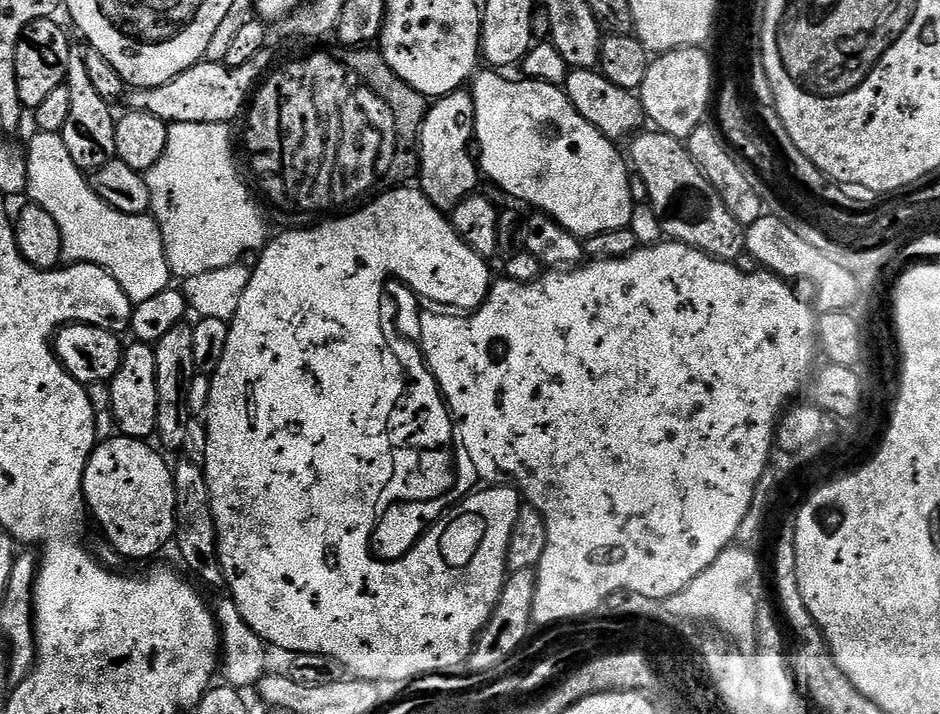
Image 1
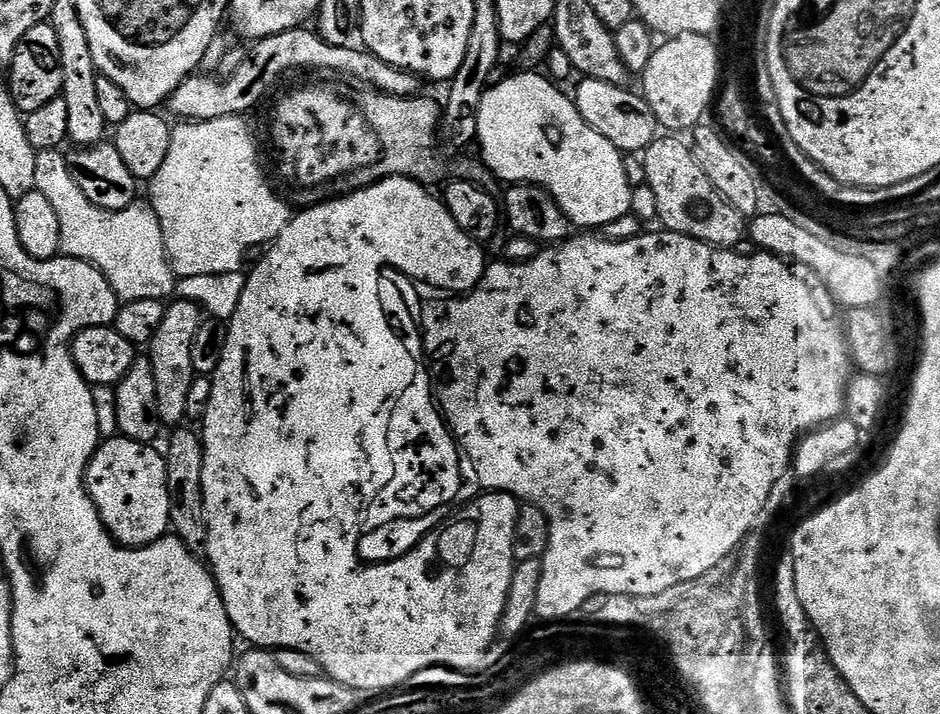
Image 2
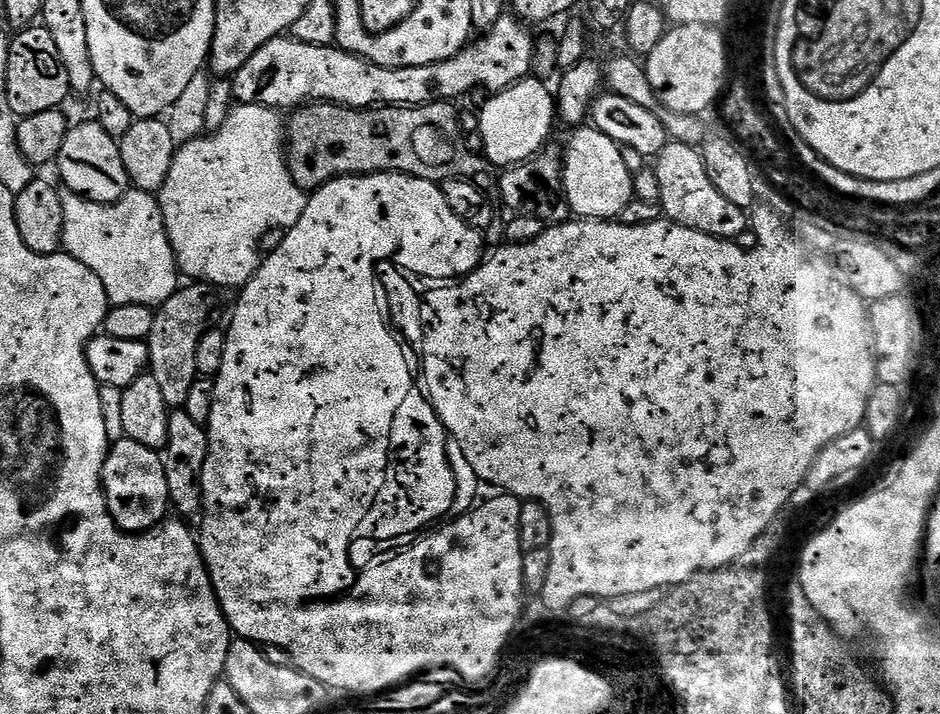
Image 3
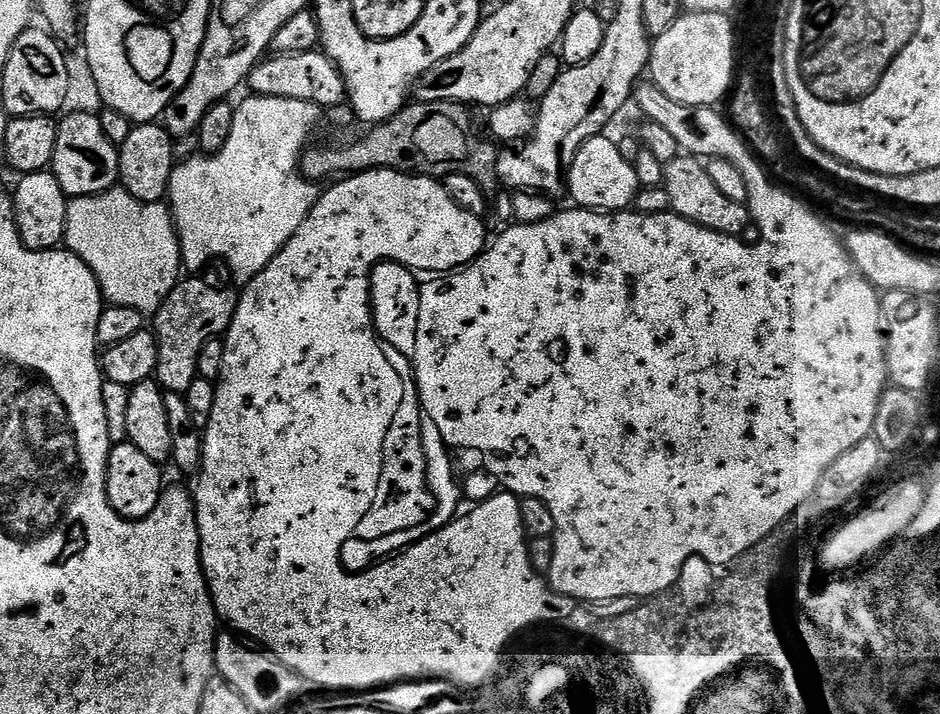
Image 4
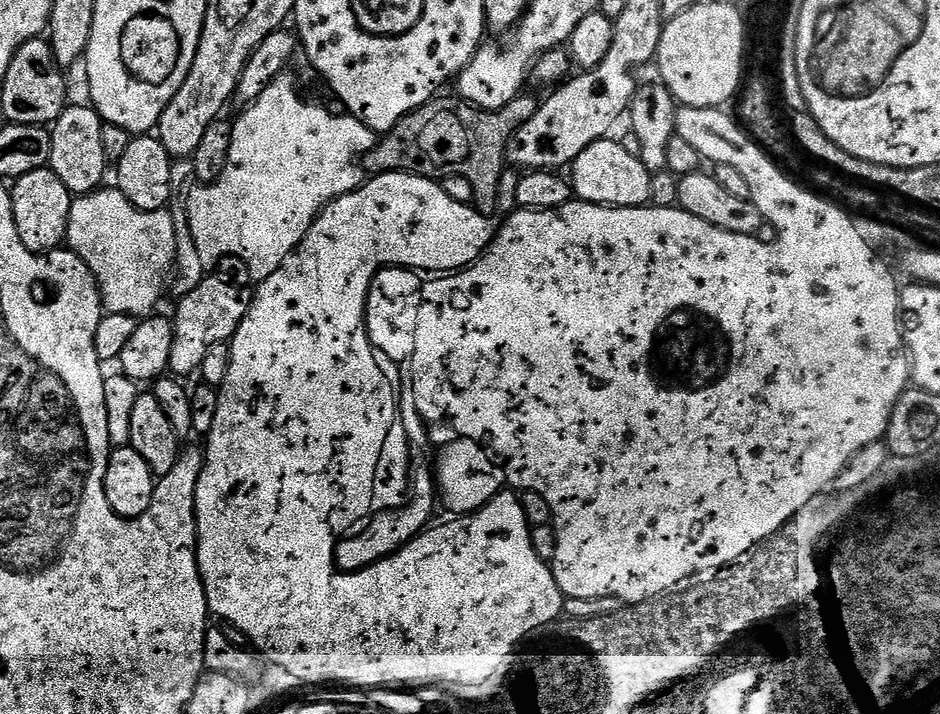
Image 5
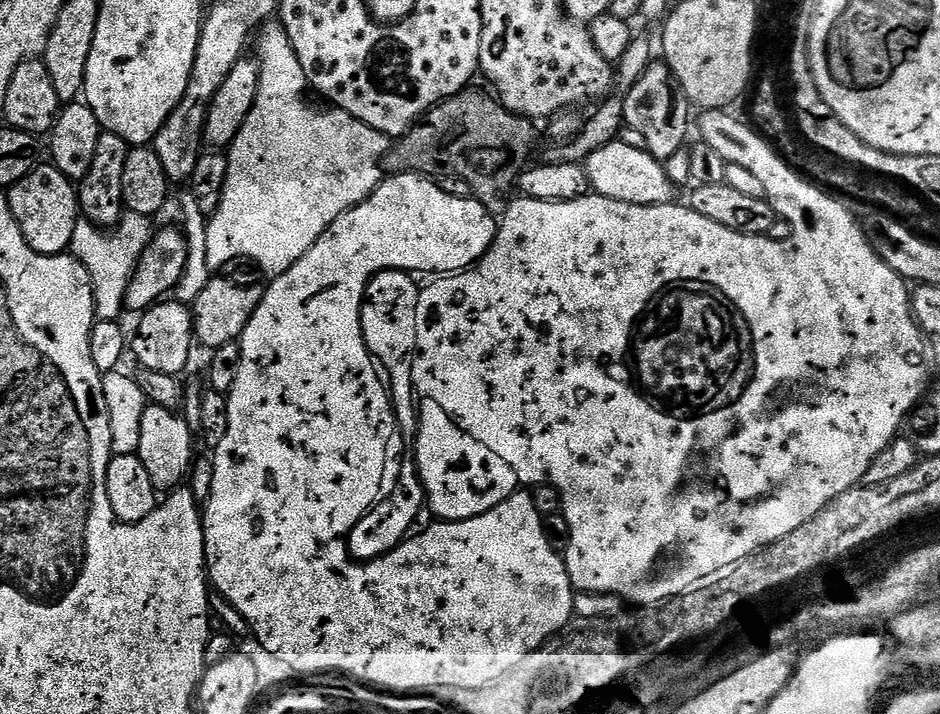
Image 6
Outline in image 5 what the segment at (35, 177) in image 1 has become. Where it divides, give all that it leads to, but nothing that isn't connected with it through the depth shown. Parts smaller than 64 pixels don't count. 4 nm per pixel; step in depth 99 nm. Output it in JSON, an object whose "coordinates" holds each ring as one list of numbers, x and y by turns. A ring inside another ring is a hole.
{"coordinates":[[104,186,73,199,66,244,91,270,100,287,105,313,147,318,157,311,156,303,176,260,176,220,170,213,138,210,115,186]]}

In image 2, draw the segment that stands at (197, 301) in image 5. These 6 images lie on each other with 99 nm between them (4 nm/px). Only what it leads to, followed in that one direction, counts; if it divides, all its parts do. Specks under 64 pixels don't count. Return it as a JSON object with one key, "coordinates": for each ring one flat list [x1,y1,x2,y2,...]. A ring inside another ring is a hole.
{"coordinates":[[173,299,164,309,162,326,154,334,150,345,150,359,154,386,158,386,158,414,165,425,180,426,185,423,190,402,190,386,196,381,194,362,190,362,190,350,194,347,194,334,202,323,202,309,194,301]]}

